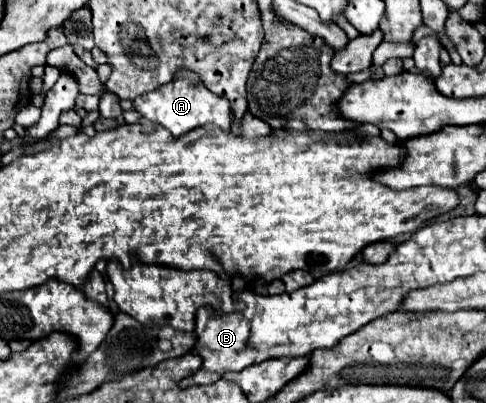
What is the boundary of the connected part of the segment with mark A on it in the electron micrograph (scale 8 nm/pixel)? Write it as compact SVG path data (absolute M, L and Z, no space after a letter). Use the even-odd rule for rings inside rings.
M179 71L175 75L173 81L157 87L155 91L143 93L133 101L133 109L137 113L141 113L143 117L161 123L165 129L169 129L175 137L205 125L205 123L215 123L217 127L221 127L223 131L231 131L231 109L229 109L229 101L225 97L219 97L215 93L211 93L197 75L193 75L191 71Z

